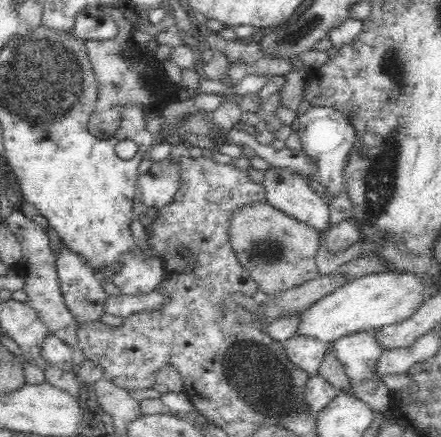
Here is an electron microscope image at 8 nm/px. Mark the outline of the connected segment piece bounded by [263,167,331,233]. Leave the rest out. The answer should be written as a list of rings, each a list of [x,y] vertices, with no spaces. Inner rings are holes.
[[[270,167],[265,171],[263,187],[266,201],[278,208],[278,211],[309,225],[320,233],[331,228],[328,203],[312,190],[305,177],[301,177],[289,168]]]

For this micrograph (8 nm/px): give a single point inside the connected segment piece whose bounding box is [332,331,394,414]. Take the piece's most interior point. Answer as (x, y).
(359, 352)

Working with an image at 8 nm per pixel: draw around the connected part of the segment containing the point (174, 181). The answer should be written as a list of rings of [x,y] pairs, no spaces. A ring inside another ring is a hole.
[[[161,162],[150,167],[148,172],[139,174],[135,186],[135,198],[148,208],[160,209],[166,206],[176,194],[180,184],[180,162]]]

